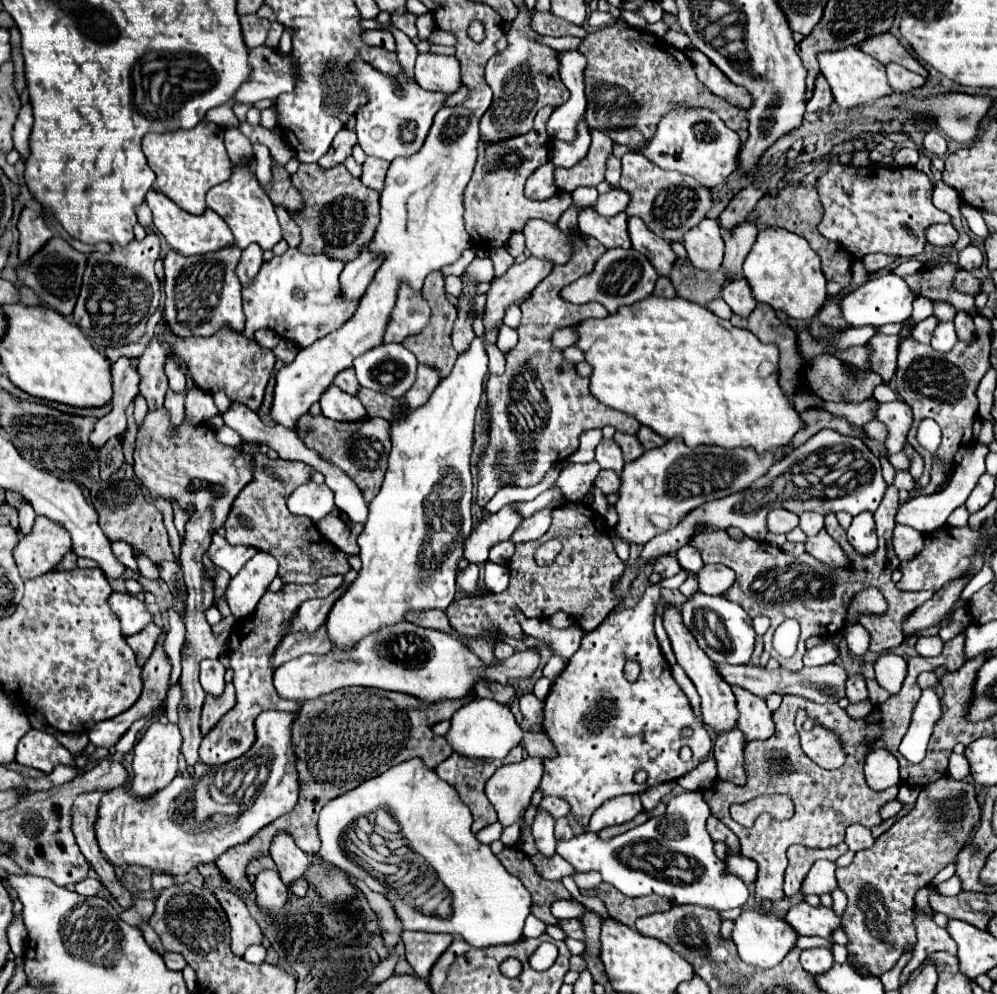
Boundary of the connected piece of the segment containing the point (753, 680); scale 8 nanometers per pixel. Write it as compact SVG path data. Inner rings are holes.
M716 664L716 670L722 676L722 680L726 680L730 686L746 688L748 692L752 692L760 698L766 698L768 694L776 692L780 696L784 696L784 694L802 696L816 704L838 702L840 698L844 698L844 686L848 680L846 670L838 664L826 664L826 666L818 666L818 668L802 668L798 672L790 672L784 668L768 670L768 668L754 668L754 666L730 666L730 664Z

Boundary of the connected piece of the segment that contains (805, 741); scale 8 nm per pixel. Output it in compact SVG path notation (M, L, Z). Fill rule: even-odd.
M796 718L796 728L800 732L800 742L802 742L802 750L814 760L818 762L822 768L838 768L840 764L844 764L844 750L836 744L836 740L832 742L820 742L820 738L816 736L816 732L804 732L802 730L802 722L800 718Z

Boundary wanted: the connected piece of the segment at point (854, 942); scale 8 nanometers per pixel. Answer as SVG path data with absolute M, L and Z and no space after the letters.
M950 776L924 786L914 810L876 838L876 842L870 830L860 824L846 828L844 842L852 852L856 852L856 856L850 866L836 870L836 880L838 888L848 894L842 924L850 940L846 948L854 956L854 968L858 972L866 968L868 976L882 976L894 968L904 946L916 944L912 922L916 892L932 884L932 878L956 860L956 854L966 842L972 826L980 820L976 794L970 792L968 796L964 786L970 788L966 782L956 782Z

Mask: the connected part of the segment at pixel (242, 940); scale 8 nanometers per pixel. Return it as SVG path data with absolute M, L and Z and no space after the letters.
M216 888L212 890L220 906L224 908L228 922L232 926L232 952L242 957L250 944L262 942L262 932L256 924L256 920L250 916L242 896L228 888Z

